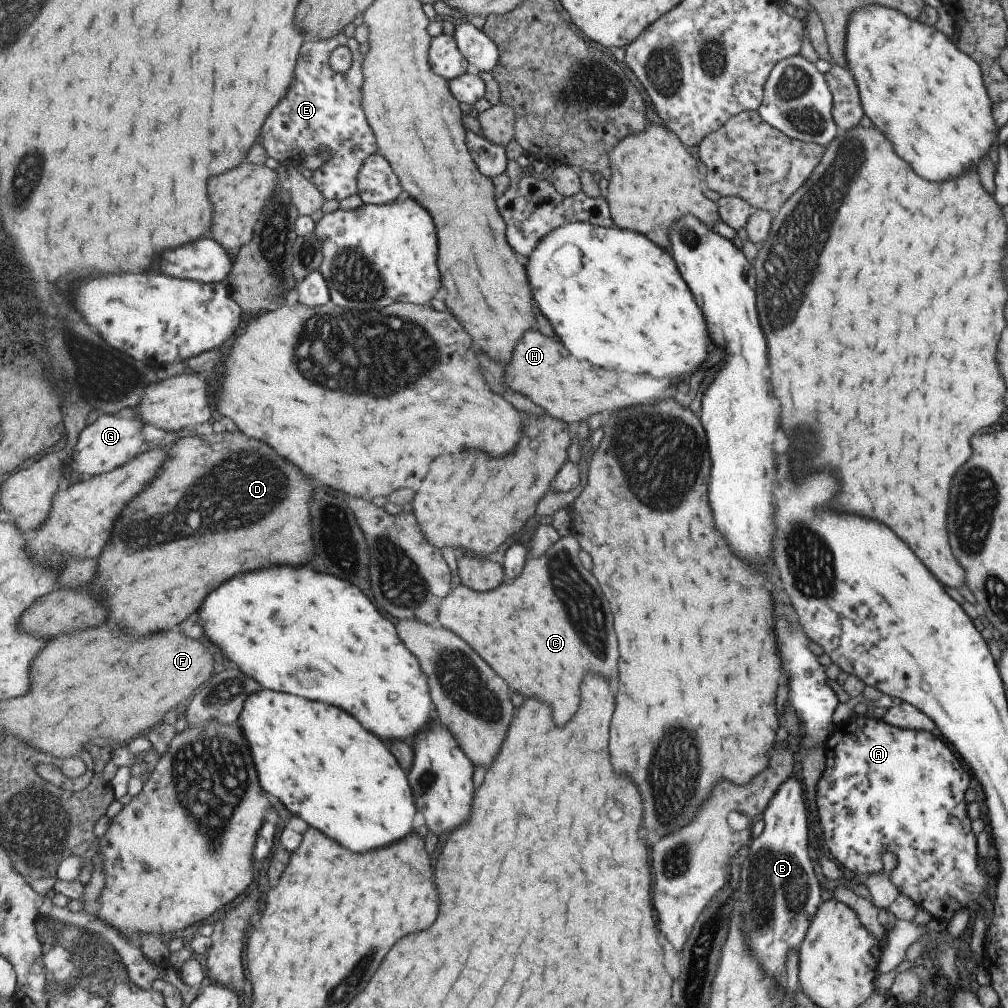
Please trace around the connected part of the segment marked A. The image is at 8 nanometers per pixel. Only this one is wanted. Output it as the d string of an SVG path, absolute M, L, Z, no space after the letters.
M864 714L851 715L838 723L833 723L827 738L824 740L824 767L815 786L816 820L822 830L822 844L833 855L833 858L839 861L841 866L848 868L855 876L862 874L865 877L868 874L882 871L881 854L887 851L891 852L895 856L896 862L890 871L890 879L898 888L898 894L905 894L913 900L918 908L927 910L931 918L935 917L938 921L947 924L949 918L957 910L965 909L968 913L971 912L966 907L967 902L976 902L976 898L981 894L981 891L985 891L987 881L989 881L985 872L981 874L981 868L977 862L976 838L971 833L970 820L965 810L967 804L963 800L963 793L970 785L969 774L963 770L963 766L959 764L955 754L949 750L949 746L941 738L933 738L933 742L931 742L931 734L927 734L927 731L902 729L887 724L883 719L869 718Z

